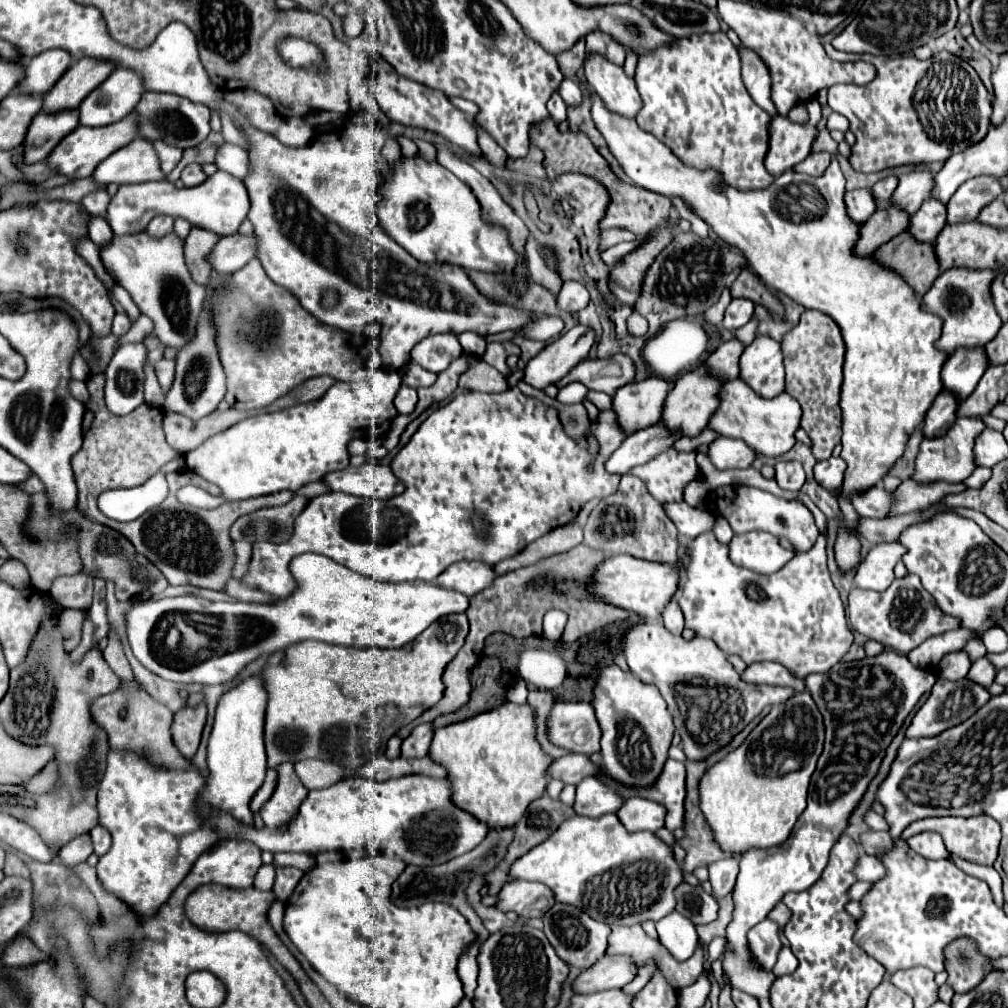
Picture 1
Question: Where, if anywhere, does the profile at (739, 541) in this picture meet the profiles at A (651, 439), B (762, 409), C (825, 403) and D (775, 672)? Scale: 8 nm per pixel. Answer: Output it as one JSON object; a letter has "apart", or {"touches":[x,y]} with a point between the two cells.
{"A":"apart","B":"apart","C":"apart","D":"apart"}

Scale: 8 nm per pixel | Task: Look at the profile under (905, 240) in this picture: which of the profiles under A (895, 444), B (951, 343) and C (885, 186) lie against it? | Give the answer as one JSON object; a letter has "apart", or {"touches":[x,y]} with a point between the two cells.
{"A":{"touches":[898,274]},"B":{"touches":[931,286]},"C":"apart"}

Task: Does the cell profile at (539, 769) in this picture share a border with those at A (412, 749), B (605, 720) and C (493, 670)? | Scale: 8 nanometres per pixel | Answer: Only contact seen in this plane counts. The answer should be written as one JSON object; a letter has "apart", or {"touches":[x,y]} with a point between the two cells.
{"A":{"touches":[431,742]},"B":"apart","C":{"touches":[471,716]}}

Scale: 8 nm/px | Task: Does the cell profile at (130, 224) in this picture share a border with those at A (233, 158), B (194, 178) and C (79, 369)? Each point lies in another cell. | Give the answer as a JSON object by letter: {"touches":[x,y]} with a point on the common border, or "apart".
{"A":{"touches":[230,174]},"B":{"touches":[197,184]},"C":"apart"}

